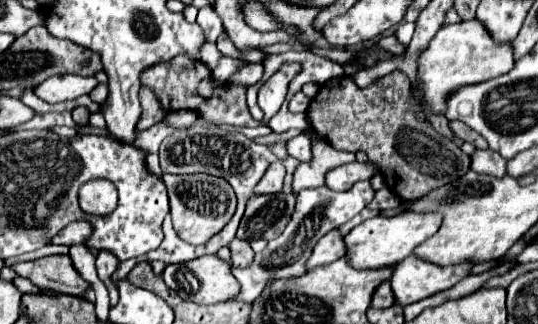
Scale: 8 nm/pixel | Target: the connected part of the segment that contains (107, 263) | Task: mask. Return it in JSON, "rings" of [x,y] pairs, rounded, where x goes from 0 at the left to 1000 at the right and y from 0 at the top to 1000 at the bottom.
{"rings":[[[186,775],[182,793],[178,793],[178,836],[182,836],[182,855],[190,861],[190,873],[197,880],[201,892],[201,910],[204,910],[204,948],[212,948],[219,935],[219,892],[212,880],[212,867],[204,861],[212,830],[219,824],[219,799],[201,781],[201,775]]]}

